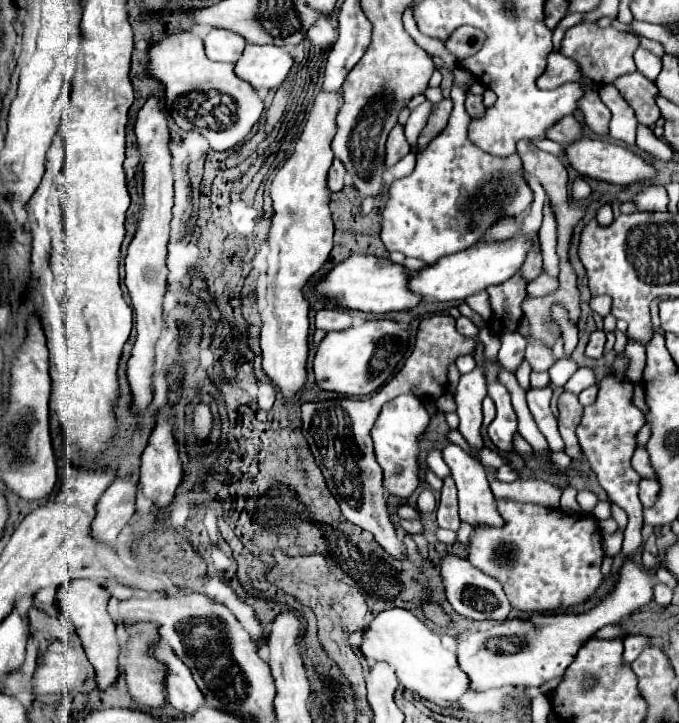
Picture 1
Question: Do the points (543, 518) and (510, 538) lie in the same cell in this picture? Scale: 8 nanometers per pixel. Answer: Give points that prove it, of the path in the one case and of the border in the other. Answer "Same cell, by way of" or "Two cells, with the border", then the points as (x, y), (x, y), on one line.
Same cell, by way of (542, 534)

